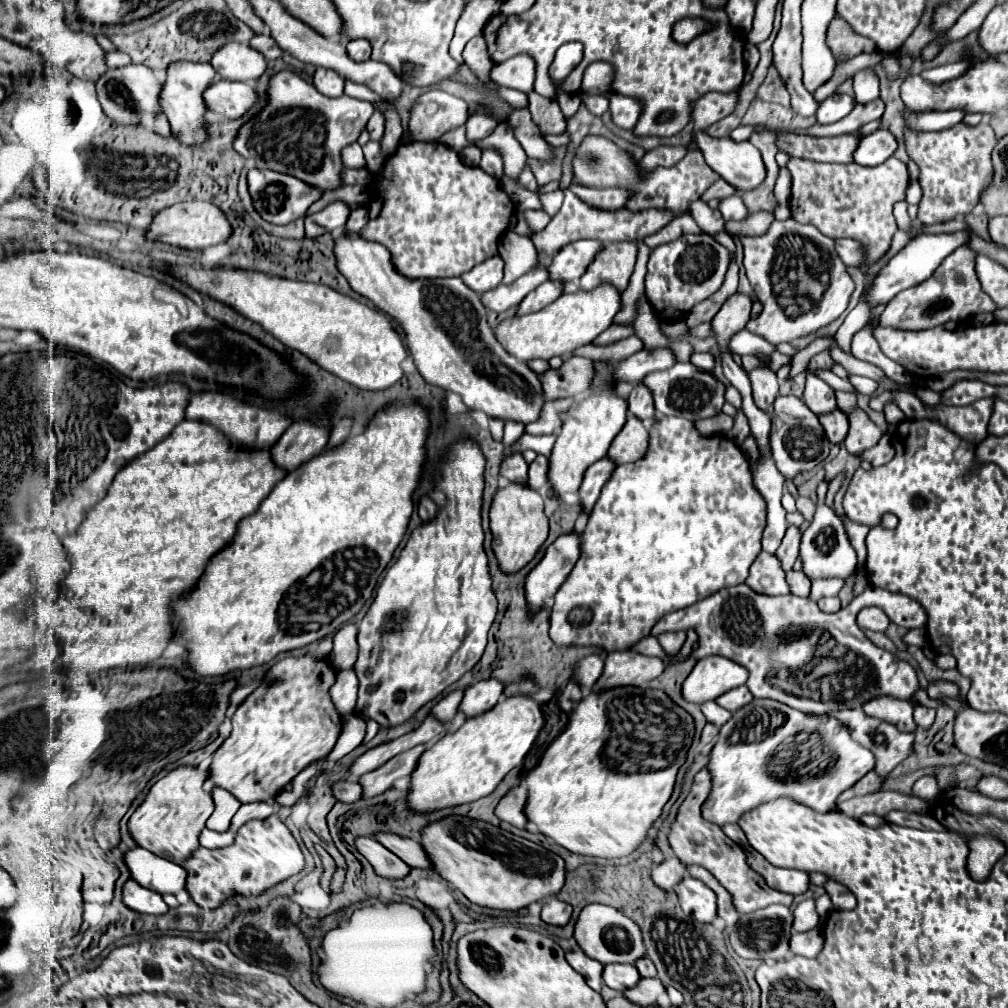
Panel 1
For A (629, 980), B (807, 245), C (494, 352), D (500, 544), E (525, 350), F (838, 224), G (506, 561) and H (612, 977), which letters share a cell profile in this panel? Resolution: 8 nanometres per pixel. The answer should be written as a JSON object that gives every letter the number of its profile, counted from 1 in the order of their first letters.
{"A":1,"B":2,"C":3,"D":4,"E":5,"F":6,"G":4,"H":1}

